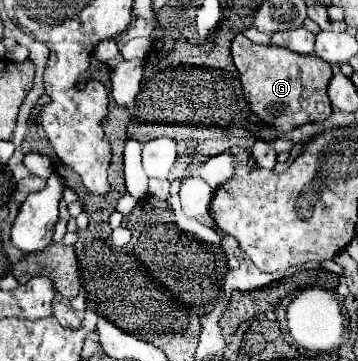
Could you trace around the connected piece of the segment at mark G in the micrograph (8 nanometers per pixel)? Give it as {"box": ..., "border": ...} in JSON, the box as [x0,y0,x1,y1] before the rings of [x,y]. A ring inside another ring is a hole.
{"box":[232,34,332,132],"border":[[[238,34],[232,40],[232,60],[236,64],[236,68],[240,70],[240,82],[244,88],[244,96],[248,96],[248,108],[258,114],[268,126],[274,126],[282,132],[290,132],[306,122],[318,122],[318,120],[326,120],[332,114],[332,106],[330,106],[330,98],[326,94],[328,84],[332,80],[332,66],[320,57],[314,55],[300,56],[294,54],[286,48],[278,48],[278,46],[260,46],[250,42],[244,34]]]}

